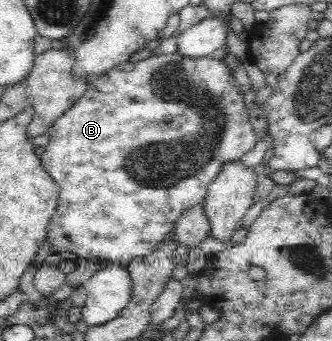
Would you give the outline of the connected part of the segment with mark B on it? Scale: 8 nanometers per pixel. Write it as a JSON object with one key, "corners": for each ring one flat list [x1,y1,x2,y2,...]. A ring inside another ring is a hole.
{"corners":[[174,53,168,56,149,57,137,62,124,61,124,64,118,64,102,72,86,85,85,93,74,103,74,106,66,110,50,127,48,132,50,141,46,151,40,156,43,169,60,186,58,210,54,212,54,218,50,220,50,226,48,226,48,242,52,244,55,253,68,250,82,258,94,256,98,260,110,260,114,265,127,268,134,258,152,255,164,237,168,238,170,230,175,230,182,210,205,200,207,187,217,176,218,170,221,170,226,162,241,160,244,154,254,148,258,138,253,132,249,115,244,109,242,94,238,91,237,83,230,75,226,62,214,60,211,56,192,59]]}

